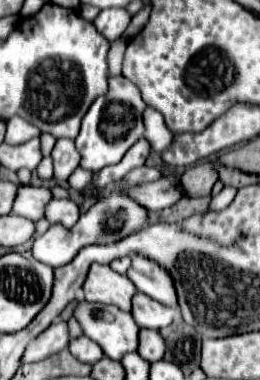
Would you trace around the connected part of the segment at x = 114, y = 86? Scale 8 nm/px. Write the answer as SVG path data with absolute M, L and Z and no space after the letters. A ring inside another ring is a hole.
M123 76L109 78L109 90L105 96L99 96L87 110L75 146L81 154L79 166L87 172L99 172L105 166L111 166L123 158L123 154L143 138L143 110L145 102L139 90Z

